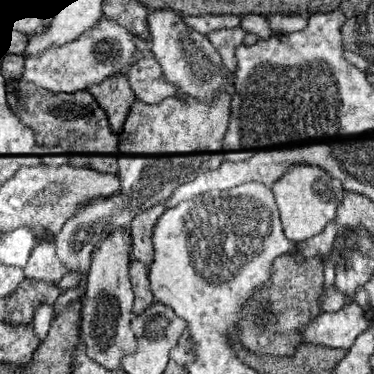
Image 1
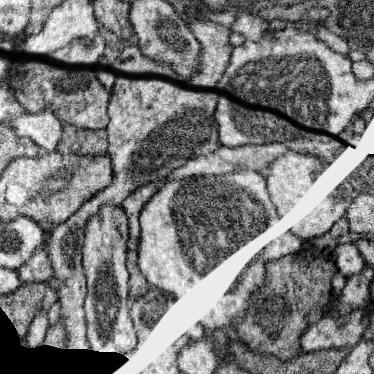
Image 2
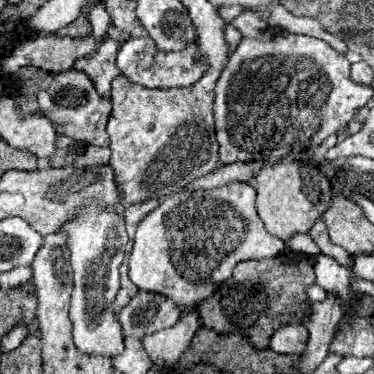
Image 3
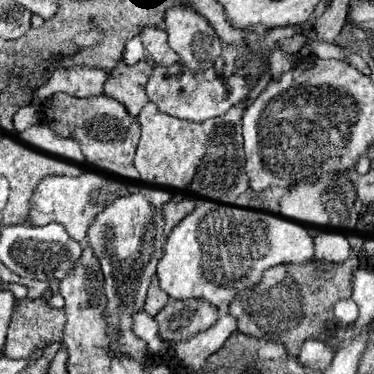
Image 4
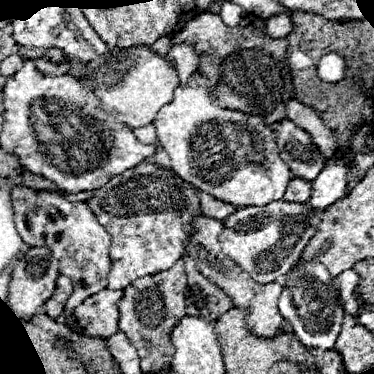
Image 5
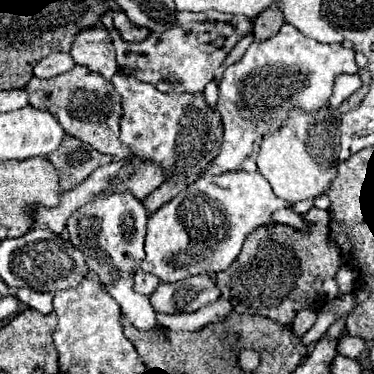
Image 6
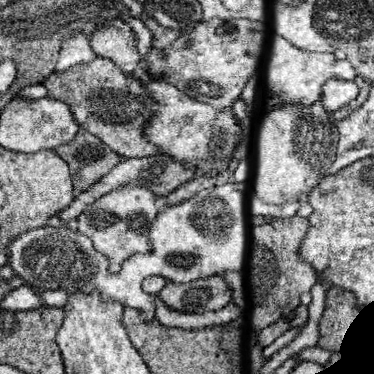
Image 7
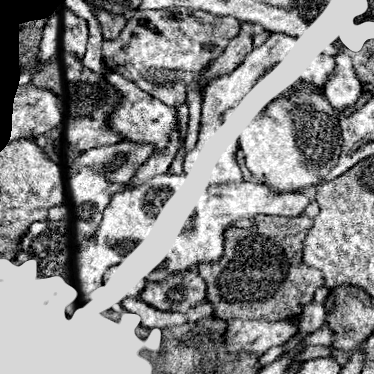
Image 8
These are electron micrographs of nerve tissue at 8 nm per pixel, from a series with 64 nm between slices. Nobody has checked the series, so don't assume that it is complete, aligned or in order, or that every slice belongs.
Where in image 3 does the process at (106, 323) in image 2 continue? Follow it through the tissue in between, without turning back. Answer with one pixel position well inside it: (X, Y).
(98, 240)

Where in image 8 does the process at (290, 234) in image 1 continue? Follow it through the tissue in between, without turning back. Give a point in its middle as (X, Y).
(292, 149)

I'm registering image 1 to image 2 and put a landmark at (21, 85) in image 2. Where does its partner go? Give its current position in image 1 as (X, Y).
(23, 110)

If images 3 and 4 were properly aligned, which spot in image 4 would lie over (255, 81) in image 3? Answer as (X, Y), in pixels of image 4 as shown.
(287, 108)

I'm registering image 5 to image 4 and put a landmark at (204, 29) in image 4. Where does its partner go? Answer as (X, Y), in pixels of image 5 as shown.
(24, 266)

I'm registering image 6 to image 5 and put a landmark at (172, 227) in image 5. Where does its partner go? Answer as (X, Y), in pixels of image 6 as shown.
(153, 155)

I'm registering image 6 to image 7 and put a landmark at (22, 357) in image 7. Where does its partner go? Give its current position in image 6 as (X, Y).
(18, 362)

